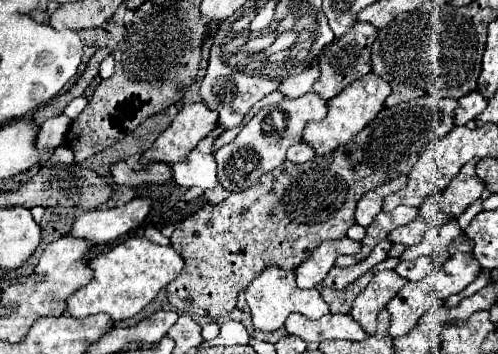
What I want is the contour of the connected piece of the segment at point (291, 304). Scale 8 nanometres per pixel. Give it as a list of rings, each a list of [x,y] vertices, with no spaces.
[[[267,267],[253,283],[245,289],[245,299],[253,315],[253,327],[261,331],[275,331],[283,327],[289,313],[297,311],[309,319],[319,319],[329,313],[327,303],[321,299],[317,289],[299,289],[295,285],[295,273],[285,271],[281,267]]]

